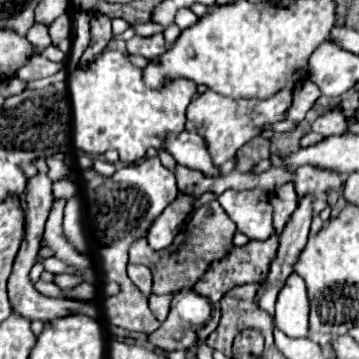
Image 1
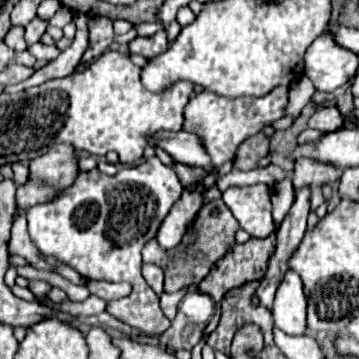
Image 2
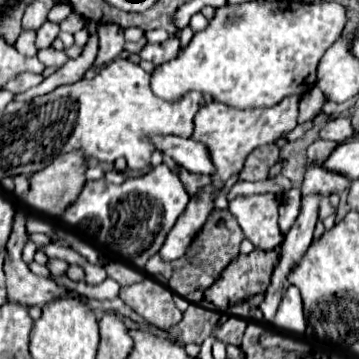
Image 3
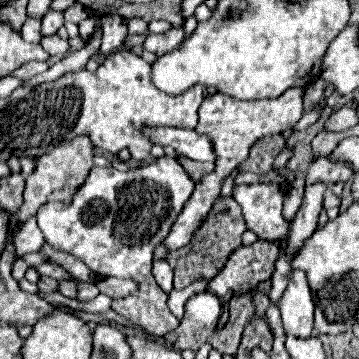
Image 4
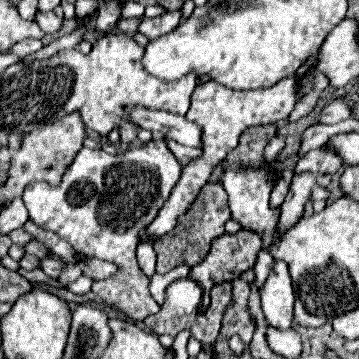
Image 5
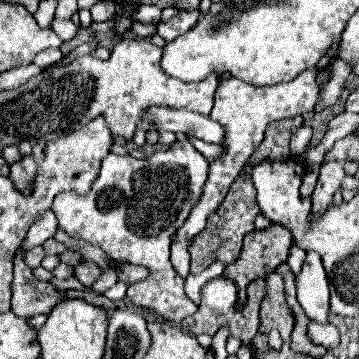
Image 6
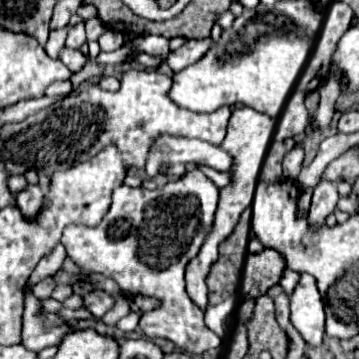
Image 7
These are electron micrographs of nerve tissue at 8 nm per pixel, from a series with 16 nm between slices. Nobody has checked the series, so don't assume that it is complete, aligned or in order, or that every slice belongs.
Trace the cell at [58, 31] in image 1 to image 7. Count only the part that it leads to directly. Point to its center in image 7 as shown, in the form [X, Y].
[77, 33]

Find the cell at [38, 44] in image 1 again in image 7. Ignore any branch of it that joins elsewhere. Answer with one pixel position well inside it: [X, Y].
[56, 44]

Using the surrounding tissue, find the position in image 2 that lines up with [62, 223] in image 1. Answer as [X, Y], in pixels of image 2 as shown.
[27, 229]

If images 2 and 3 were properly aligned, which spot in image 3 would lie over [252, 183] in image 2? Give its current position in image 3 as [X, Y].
[260, 193]

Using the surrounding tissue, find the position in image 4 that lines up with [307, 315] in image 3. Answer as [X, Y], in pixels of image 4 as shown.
[316, 296]

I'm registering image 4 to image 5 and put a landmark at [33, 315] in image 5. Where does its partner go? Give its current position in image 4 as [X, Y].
[53, 337]

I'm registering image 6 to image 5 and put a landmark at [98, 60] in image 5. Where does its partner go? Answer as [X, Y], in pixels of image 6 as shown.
[119, 66]

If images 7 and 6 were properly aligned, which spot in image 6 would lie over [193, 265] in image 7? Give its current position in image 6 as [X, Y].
[179, 235]

